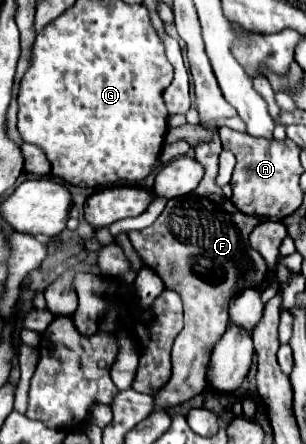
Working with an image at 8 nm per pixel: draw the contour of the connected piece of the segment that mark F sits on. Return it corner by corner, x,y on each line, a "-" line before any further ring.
210,126
208,134
208,140
194,146
196,160
206,170
198,188
168,200
164,212
152,226
128,232
128,238
144,264
162,278
166,288
178,292
184,302
184,330
172,346
172,378
152,394
154,412
180,406
206,388
208,356
228,328
226,308
232,296
244,288
260,286
268,272
262,256
248,244
248,234
264,218
240,212
214,184
222,142
216,126

